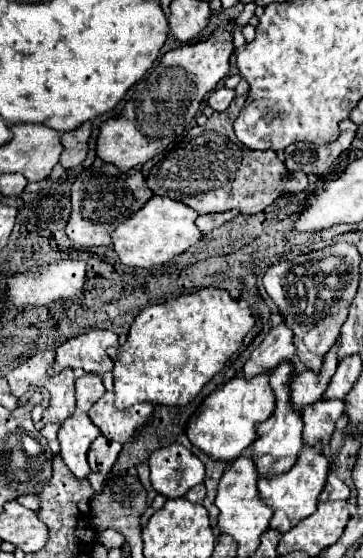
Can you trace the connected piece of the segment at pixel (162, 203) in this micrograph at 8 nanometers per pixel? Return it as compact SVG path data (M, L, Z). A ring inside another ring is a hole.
M152 196L150 202L138 210L138 214L130 216L122 226L118 226L118 230L114 230L114 250L120 256L120 262L126 266L150 268L164 264L202 238L202 232L196 226L196 218L198 212L186 204L166 196Z

